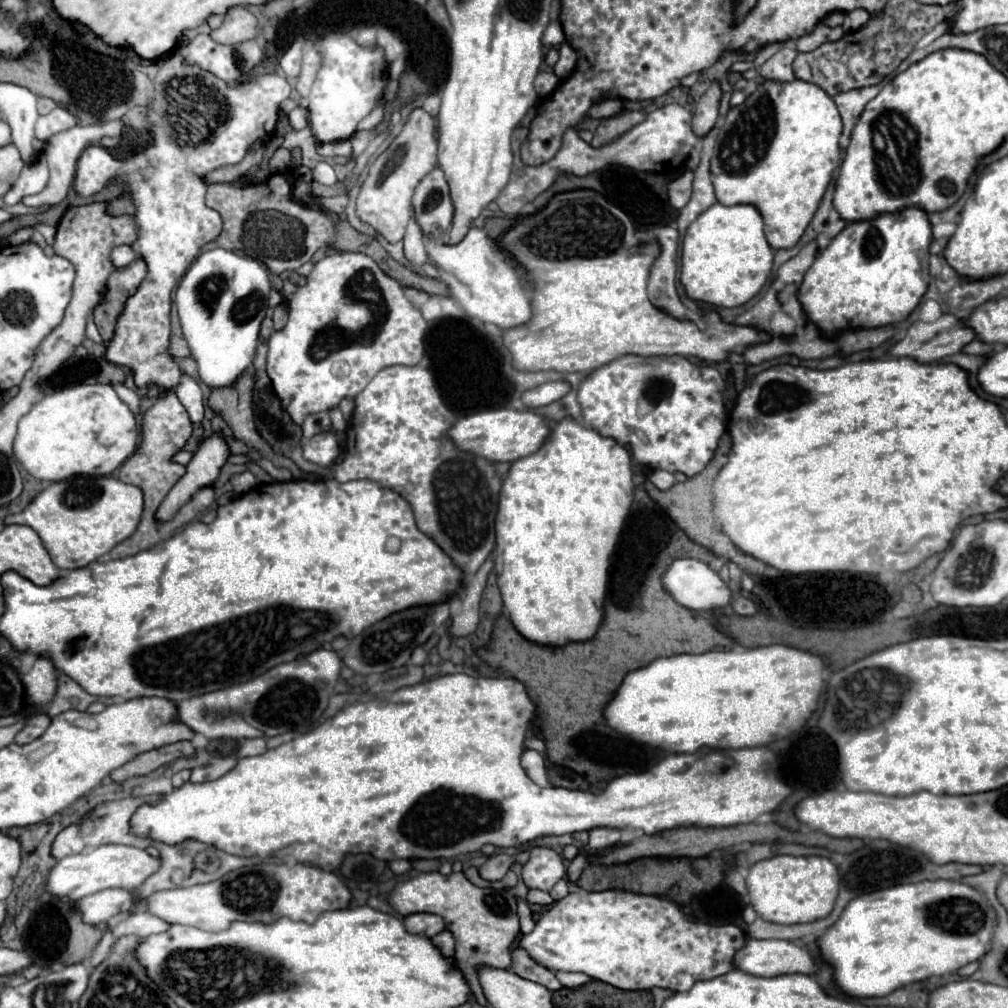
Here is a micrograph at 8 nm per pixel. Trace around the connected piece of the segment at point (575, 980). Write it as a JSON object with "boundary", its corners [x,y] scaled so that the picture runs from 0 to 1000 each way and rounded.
{"boundary":[[[554,964],[554,972],[558,978],[577,978],[585,970],[581,966],[565,966],[565,964]]]}

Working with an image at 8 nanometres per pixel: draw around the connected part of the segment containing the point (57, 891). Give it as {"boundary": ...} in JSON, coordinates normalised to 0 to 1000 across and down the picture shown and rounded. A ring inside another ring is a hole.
{"boundary":[[[103,837],[87,845],[65,849],[58,853],[44,875],[44,883],[63,895],[75,895],[87,887],[105,883],[105,881],[137,881],[147,869],[157,863],[157,851],[149,849],[145,843],[121,839],[121,837]]]}

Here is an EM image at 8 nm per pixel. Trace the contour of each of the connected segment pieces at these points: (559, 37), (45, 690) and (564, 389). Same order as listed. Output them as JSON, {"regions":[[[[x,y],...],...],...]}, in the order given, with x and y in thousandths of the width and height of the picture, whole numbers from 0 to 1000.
{"regions":[[[[546,22],[540,36],[538,36],[538,44],[540,46],[554,46],[560,42],[560,34],[558,34],[558,28],[554,22]]],[[[38,653],[34,663],[22,671],[22,677],[26,677],[26,685],[30,685],[30,696],[34,696],[34,700],[46,700],[58,679],[54,661],[50,661],[50,657],[42,657],[42,653]]],[[[552,377],[552,379],[542,379],[542,381],[536,381],[528,387],[522,387],[518,391],[518,401],[522,405],[538,405],[538,403],[544,403],[552,397],[556,397],[558,393],[562,393],[565,389],[565,381],[562,377]]]]}

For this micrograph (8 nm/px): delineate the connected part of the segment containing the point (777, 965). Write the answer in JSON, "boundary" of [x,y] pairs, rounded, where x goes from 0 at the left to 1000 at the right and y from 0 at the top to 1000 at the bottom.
{"boundary":[[[740,931],[738,938],[728,946],[728,960],[746,968],[768,968],[768,966],[810,966],[812,958],[800,940],[782,933],[750,933]]]}

